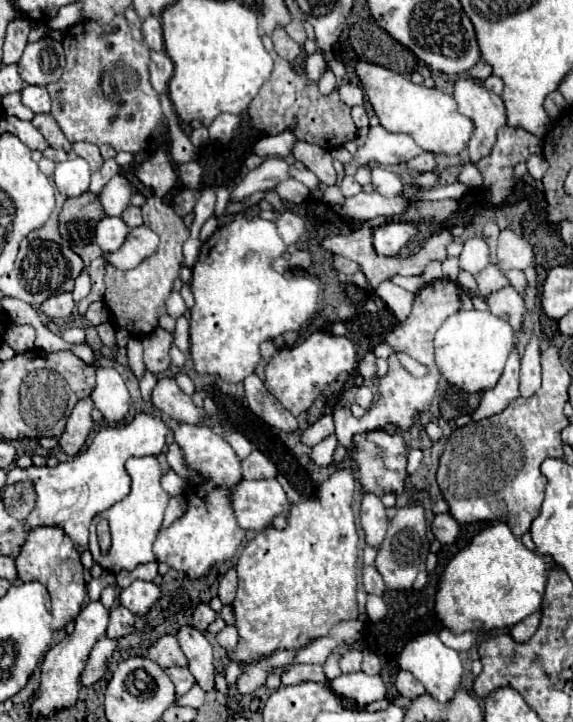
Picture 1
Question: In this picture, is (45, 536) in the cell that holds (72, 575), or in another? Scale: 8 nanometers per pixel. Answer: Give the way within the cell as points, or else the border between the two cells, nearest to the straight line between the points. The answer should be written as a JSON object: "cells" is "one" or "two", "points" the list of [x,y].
{"cells":"one","points":[[51,559]]}

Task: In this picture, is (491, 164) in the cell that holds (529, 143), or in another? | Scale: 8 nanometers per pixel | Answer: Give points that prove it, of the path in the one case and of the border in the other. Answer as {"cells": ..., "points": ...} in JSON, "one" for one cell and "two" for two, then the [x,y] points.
{"cells":"one","points":[[512,157]]}

